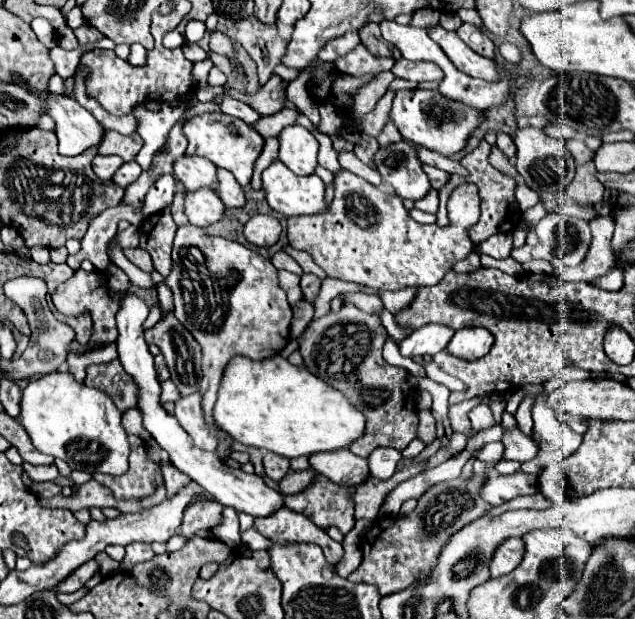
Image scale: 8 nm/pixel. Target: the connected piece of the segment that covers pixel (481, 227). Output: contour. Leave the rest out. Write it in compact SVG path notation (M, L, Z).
M482 139L480 143L478 143L478 147L472 151L472 153L466 153L462 159L460 159L460 165L464 167L464 169L468 169L468 181L474 181L478 187L480 187L480 195L482 195L482 213L480 213L480 221L470 229L470 239L472 239L472 243L476 245L476 243L482 243L484 239L488 239L488 237L492 237L492 235L496 235L496 233L500 233L500 227L506 223L506 221L510 221L512 219L512 215L514 215L514 219L518 219L516 215L518 213L512 213L512 209L516 209L516 197L514 197L514 193L516 193L516 179L514 177L510 177L510 175L506 175L506 173L502 173L502 171L498 171L498 169L494 169L490 163L488 163L488 151L490 151L490 145L486 143L486 139Z

